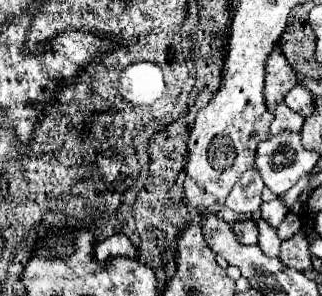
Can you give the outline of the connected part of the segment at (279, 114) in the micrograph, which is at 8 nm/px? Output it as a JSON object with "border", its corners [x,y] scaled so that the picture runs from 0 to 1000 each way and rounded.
{"border":[[[870,348],[851,375],[851,402],[839,416],[839,443],[845,456],[857,456],[870,436],[901,436],[901,443],[932,443],[938,436],[944,402],[932,389],[919,389],[913,375],[901,375],[882,348]]]}

